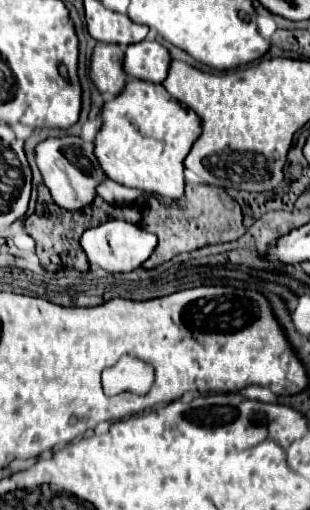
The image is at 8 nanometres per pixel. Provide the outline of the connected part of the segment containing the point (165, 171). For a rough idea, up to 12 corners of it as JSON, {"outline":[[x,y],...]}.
{"outline":[[129,79],[95,157],[125,187],[183,197],[199,117]]}

